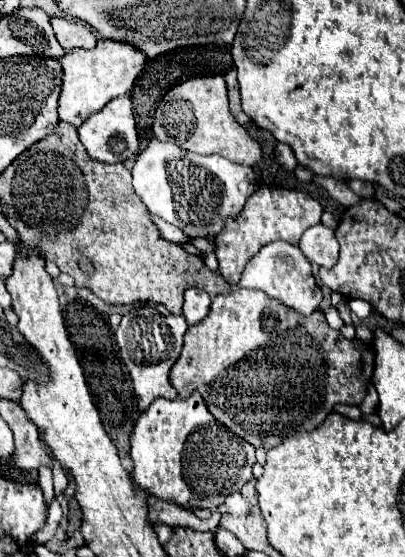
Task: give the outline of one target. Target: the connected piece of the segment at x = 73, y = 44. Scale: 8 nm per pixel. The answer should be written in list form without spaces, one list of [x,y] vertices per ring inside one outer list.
[[[53,18],[51,24],[53,24],[53,30],[57,34],[59,44],[67,52],[73,50],[73,48],[89,50],[89,48],[95,48],[95,44],[97,44],[95,34],[81,24],[75,24],[75,22],[69,22],[69,20],[63,20],[63,18]]]

